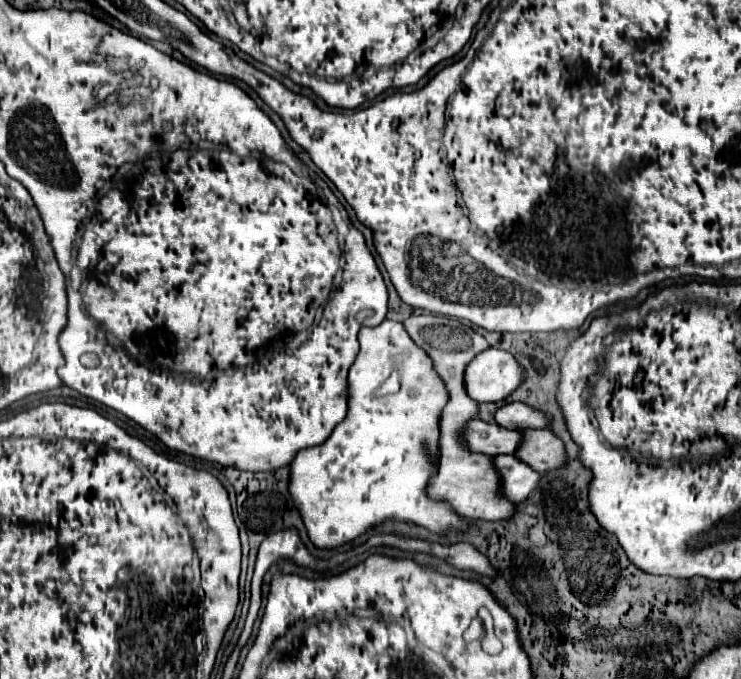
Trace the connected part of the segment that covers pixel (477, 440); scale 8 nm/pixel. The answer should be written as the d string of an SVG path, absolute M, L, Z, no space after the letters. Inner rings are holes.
M469 420L469 432L465 432L465 436L469 436L469 448L473 448L473 452L485 452L489 456L513 454L521 442L519 432L483 420Z

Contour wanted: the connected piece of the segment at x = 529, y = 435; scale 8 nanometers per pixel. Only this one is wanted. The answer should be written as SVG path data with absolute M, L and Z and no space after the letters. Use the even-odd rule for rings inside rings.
M549 428L525 430L525 444L517 448L515 456L525 460L535 472L547 472L565 464L565 448L563 442Z

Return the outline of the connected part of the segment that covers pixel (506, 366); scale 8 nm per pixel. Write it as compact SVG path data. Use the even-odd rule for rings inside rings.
M489 348L465 368L465 392L477 402L505 400L523 382L521 366L509 352Z

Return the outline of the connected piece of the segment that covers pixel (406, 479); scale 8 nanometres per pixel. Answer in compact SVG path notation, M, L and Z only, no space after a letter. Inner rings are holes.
M383 320L375 328L361 328L359 344L361 350L349 370L347 418L333 430L325 444L301 450L291 462L289 492L305 520L309 538L319 548L335 548L349 540L355 540L367 528L391 518L421 524L431 532L443 532L443 528L447 526L463 528L465 520L461 520L453 508L449 508L447 504L431 502L423 494L425 480L429 480L429 476L435 472L439 414L447 404L445 386L433 372L431 358L419 346L415 346L415 342L405 332L403 324L393 320ZM393 372L399 374L399 392L375 398L375 390Z

